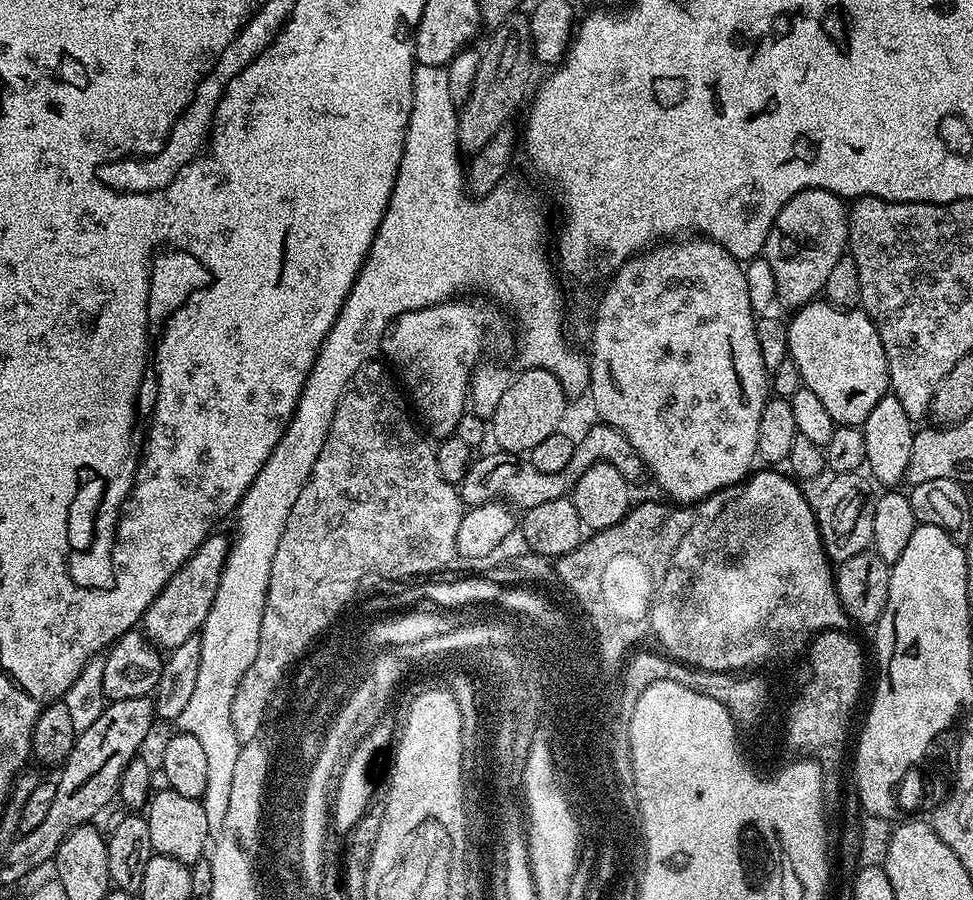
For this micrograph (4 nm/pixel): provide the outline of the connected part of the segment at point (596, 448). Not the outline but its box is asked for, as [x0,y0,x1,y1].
[458,422,646,510]

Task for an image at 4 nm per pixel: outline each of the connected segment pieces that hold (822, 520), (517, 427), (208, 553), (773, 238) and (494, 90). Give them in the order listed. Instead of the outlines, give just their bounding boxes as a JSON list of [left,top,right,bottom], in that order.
[[814,472,876,562],[490,368,570,454],[142,534,230,650],[763,188,848,310],[456,12,532,154]]

